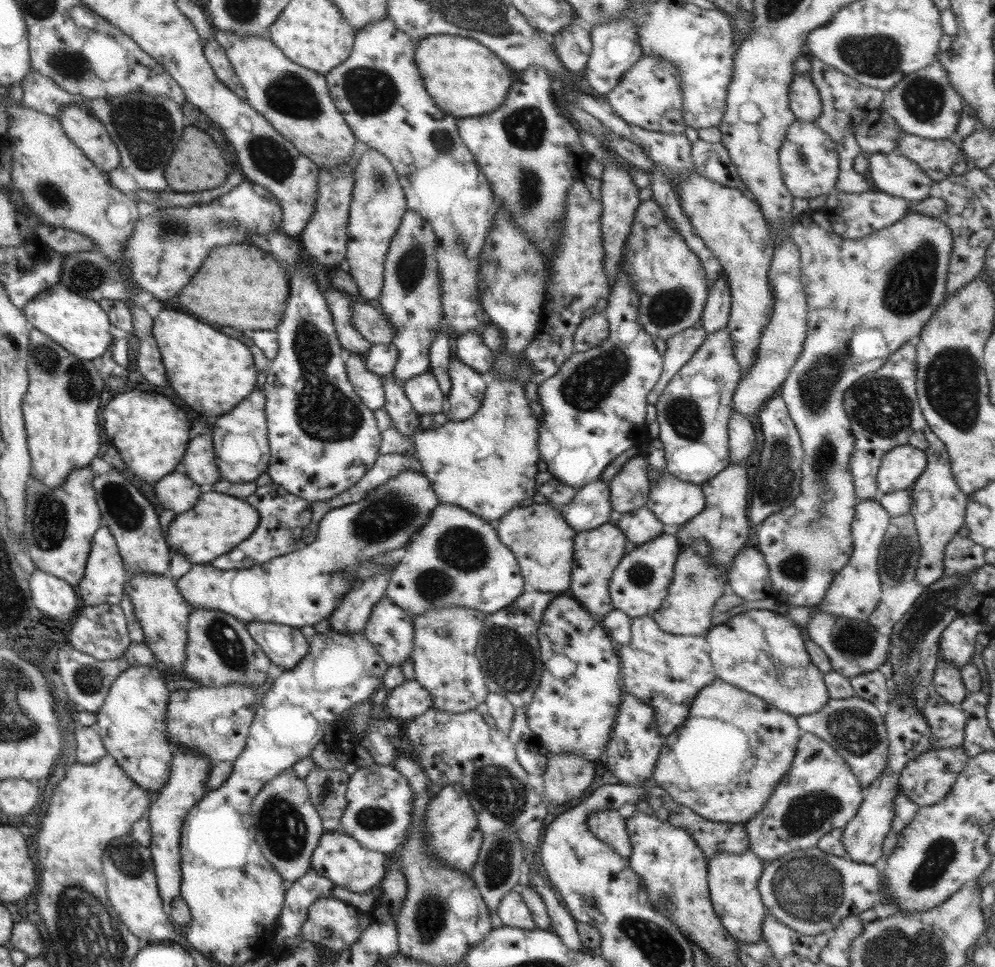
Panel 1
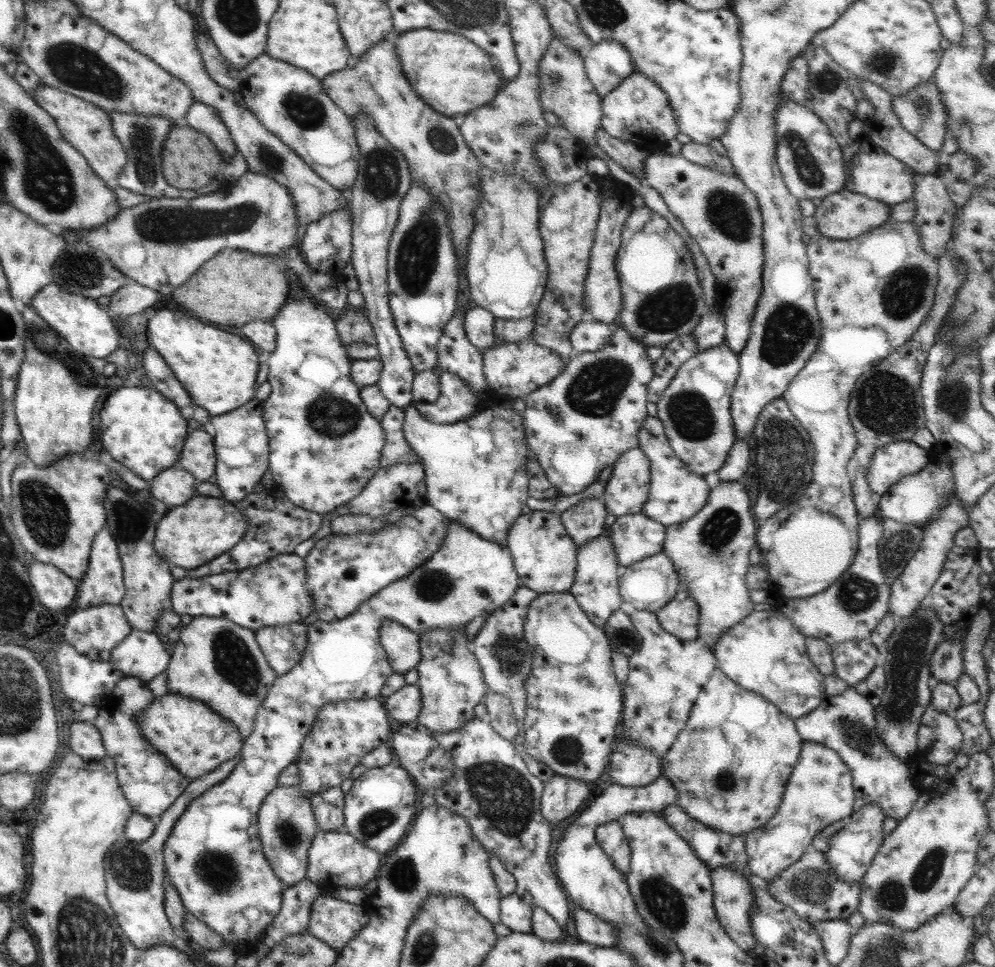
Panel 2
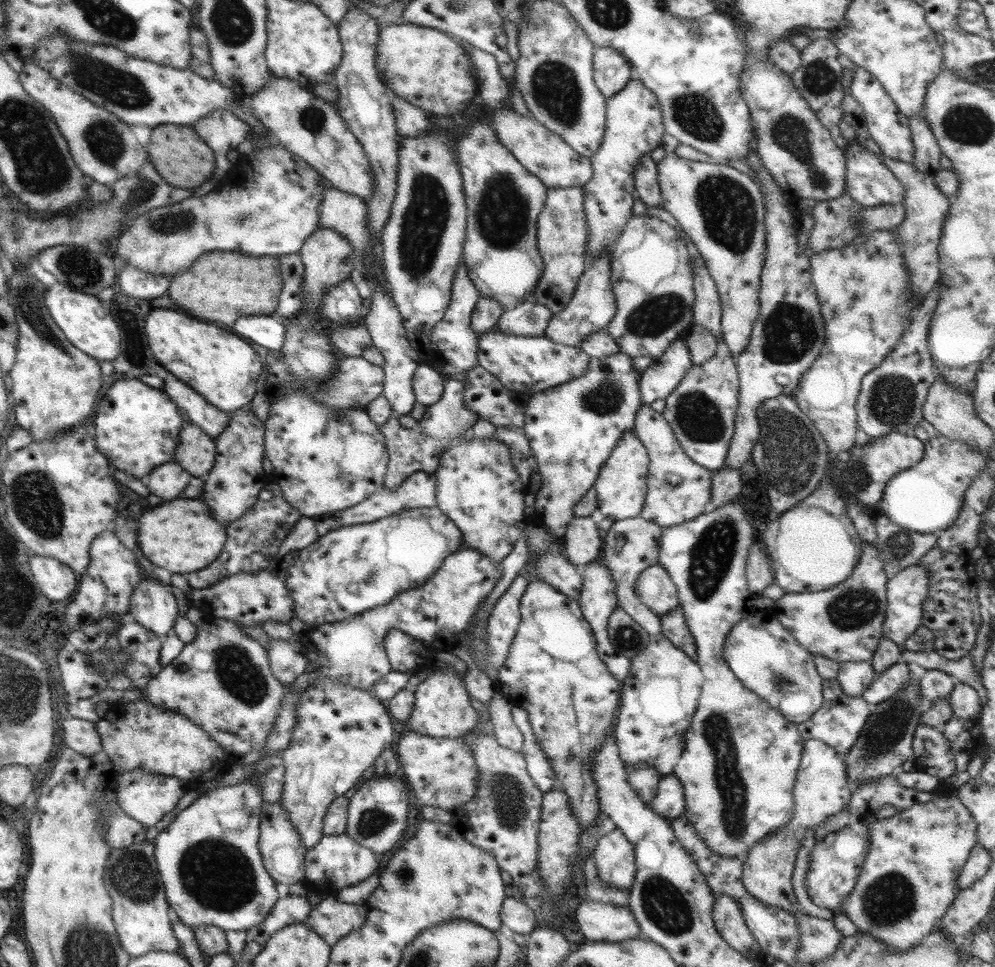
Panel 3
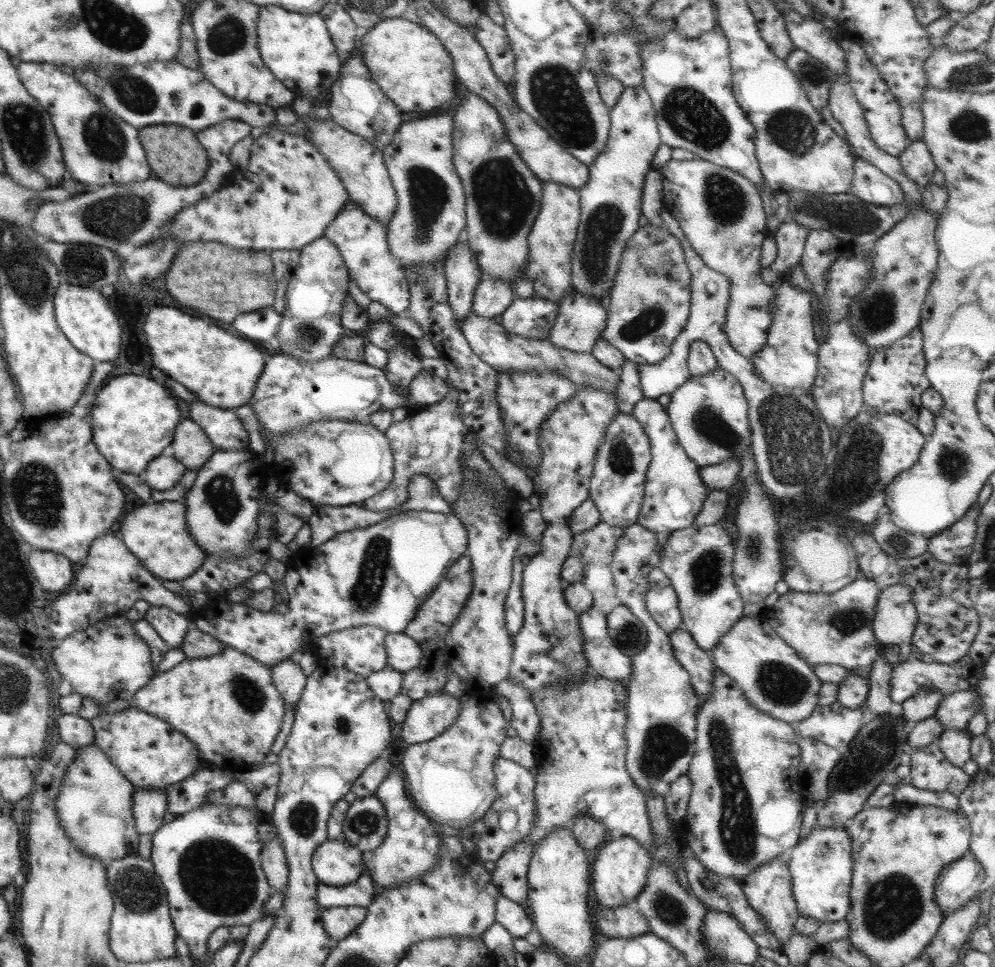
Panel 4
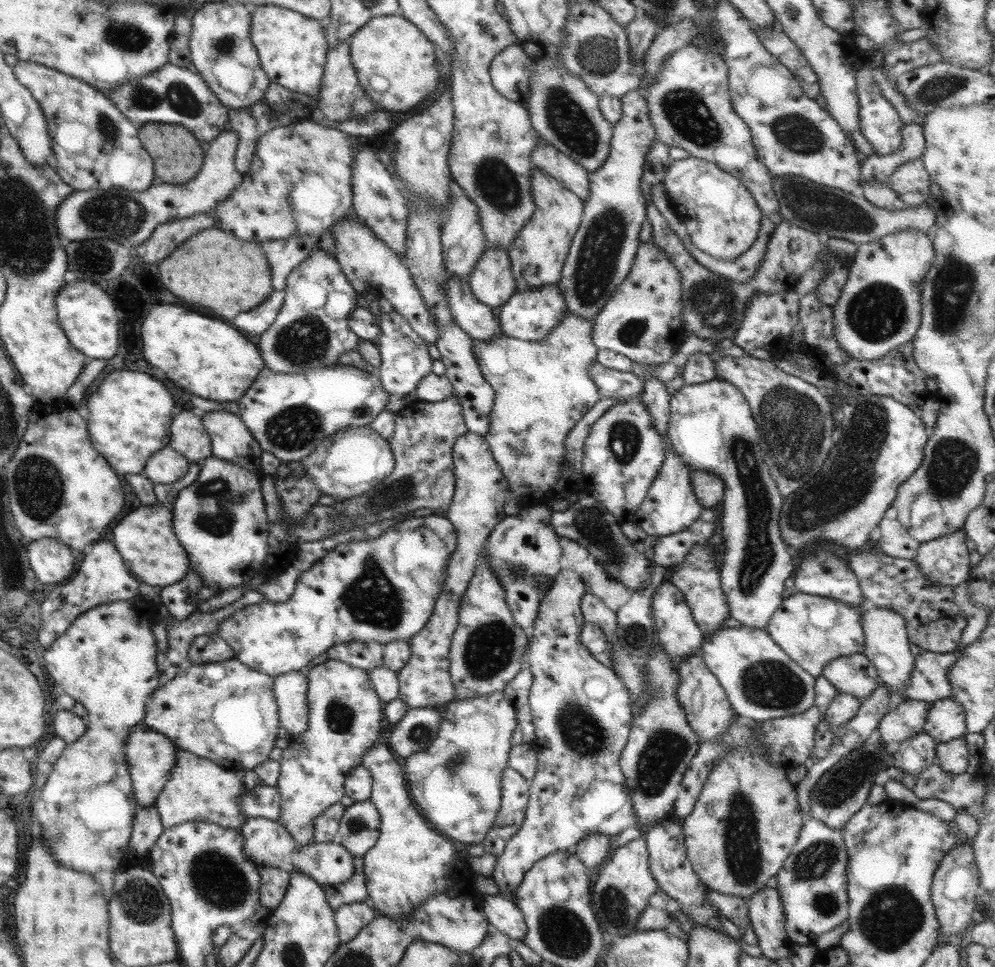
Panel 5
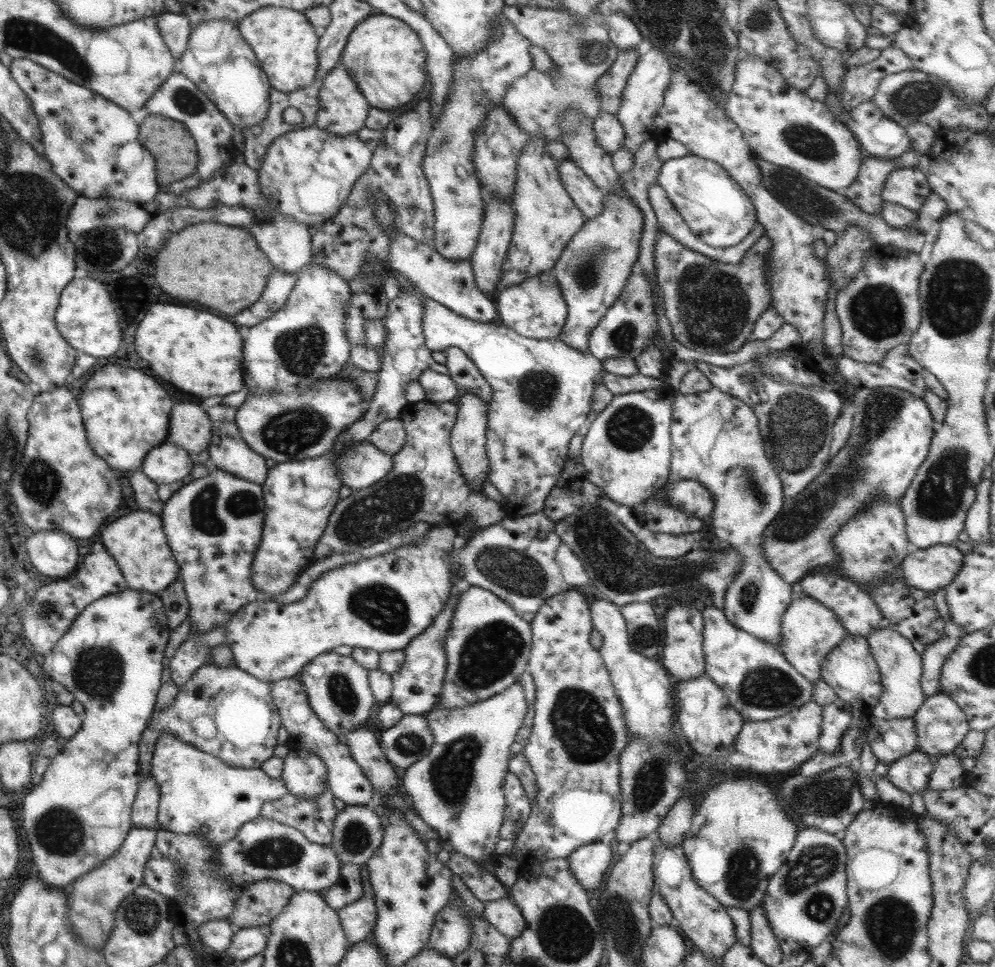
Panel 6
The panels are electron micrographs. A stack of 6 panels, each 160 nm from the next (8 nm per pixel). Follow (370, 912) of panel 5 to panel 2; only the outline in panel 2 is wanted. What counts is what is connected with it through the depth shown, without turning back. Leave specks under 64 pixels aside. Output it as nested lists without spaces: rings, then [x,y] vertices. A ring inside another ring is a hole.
[[[323,892],[312,904],[309,911],[307,932],[319,938],[334,950],[342,950],[346,943],[354,938],[358,931],[368,924],[369,914],[363,905],[351,904]]]

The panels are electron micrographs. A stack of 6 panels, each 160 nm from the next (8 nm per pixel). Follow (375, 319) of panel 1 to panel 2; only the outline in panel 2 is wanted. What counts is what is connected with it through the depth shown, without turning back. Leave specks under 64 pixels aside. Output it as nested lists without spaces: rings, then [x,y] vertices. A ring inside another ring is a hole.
[[[349,307],[346,311],[335,315],[335,327],[346,346],[351,342],[376,345],[372,325],[362,313],[362,309]]]

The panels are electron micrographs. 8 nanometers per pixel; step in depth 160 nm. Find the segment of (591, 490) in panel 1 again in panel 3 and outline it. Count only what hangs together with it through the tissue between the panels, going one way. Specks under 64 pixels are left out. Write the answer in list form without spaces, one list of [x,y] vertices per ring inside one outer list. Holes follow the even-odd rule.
[[[575,516],[567,526],[563,544],[564,556],[578,567],[595,560],[603,550],[603,539],[591,516]]]

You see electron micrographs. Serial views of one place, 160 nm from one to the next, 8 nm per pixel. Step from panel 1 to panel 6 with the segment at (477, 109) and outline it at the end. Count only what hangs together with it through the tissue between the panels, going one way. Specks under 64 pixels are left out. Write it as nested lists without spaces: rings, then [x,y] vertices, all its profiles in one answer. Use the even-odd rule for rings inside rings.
[[[384,14],[368,16],[359,22],[348,37],[341,56],[347,73],[356,81],[371,107],[388,111],[410,102],[426,84],[426,51],[419,36],[403,20]]]

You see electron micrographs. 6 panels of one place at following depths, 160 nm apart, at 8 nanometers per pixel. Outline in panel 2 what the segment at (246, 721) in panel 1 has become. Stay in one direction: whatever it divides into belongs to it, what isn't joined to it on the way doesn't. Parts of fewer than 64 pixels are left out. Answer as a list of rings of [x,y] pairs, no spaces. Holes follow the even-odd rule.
[[[175,692],[156,697],[143,710],[139,726],[151,745],[188,780],[196,780],[240,754],[244,742],[231,720],[224,720],[207,704]]]

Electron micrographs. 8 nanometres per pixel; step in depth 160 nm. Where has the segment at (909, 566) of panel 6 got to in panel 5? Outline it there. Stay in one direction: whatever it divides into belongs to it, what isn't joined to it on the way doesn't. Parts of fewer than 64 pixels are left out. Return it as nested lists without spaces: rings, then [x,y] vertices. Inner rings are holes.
[[[961,528],[920,543],[914,559],[927,580],[954,587],[969,580],[971,568],[966,537]]]

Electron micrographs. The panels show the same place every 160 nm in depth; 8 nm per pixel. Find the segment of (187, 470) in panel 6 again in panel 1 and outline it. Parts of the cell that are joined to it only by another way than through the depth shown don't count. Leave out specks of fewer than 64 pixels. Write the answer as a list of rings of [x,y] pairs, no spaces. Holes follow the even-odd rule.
[[[172,472],[162,477],[158,483],[154,484],[158,502],[165,509],[173,510],[175,513],[183,513],[190,510],[198,502],[200,490],[206,486],[194,484],[191,478]]]

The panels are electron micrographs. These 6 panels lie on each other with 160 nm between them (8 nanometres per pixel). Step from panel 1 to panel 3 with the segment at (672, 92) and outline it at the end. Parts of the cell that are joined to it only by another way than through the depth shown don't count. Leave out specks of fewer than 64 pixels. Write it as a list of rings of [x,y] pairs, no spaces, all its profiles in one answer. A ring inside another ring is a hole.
[[[637,78],[630,79],[630,82],[624,86],[620,92],[606,99],[606,128],[603,136],[603,142],[599,150],[591,157],[593,168],[592,178],[582,186],[584,193],[584,210],[586,213],[586,222],[588,227],[587,243],[587,261],[588,264],[604,256],[610,255],[612,246],[620,238],[624,225],[633,215],[632,205],[636,198],[634,171],[639,158],[651,154],[656,148],[661,147],[664,130],[662,111],[656,95],[642,84]]]

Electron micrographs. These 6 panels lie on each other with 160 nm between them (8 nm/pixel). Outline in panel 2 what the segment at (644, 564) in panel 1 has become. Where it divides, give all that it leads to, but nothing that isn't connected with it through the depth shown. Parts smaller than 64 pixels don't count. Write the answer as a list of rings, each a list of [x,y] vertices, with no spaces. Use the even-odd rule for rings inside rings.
[[[663,551],[631,564],[622,569],[619,575],[619,593],[623,602],[650,613],[655,613],[666,606],[680,588],[678,573]]]

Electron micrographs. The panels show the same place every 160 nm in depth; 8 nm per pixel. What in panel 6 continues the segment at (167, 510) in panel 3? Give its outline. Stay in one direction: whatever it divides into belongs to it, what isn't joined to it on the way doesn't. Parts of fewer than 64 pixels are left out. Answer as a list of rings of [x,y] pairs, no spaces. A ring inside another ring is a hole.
[[[139,509],[116,519],[100,534],[102,544],[118,562],[128,589],[160,594],[179,576],[179,566],[161,522],[158,514]]]

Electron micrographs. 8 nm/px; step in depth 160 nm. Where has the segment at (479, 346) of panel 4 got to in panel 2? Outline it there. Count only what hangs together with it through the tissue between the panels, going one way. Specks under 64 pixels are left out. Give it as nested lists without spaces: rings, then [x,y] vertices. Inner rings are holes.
[[[531,340],[515,342],[498,341],[492,348],[484,350],[483,368],[485,378],[495,397],[521,398],[552,382],[556,376],[562,374],[564,362],[556,352],[542,348]]]

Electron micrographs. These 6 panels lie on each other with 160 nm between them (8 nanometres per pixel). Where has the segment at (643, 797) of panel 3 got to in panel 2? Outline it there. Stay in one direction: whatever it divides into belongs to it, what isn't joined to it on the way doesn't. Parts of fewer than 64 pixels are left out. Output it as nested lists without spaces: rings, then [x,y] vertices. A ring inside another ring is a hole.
[[[620,736],[614,744],[606,771],[616,784],[642,787],[661,775],[660,761],[661,758],[647,748],[632,744],[625,736]]]

